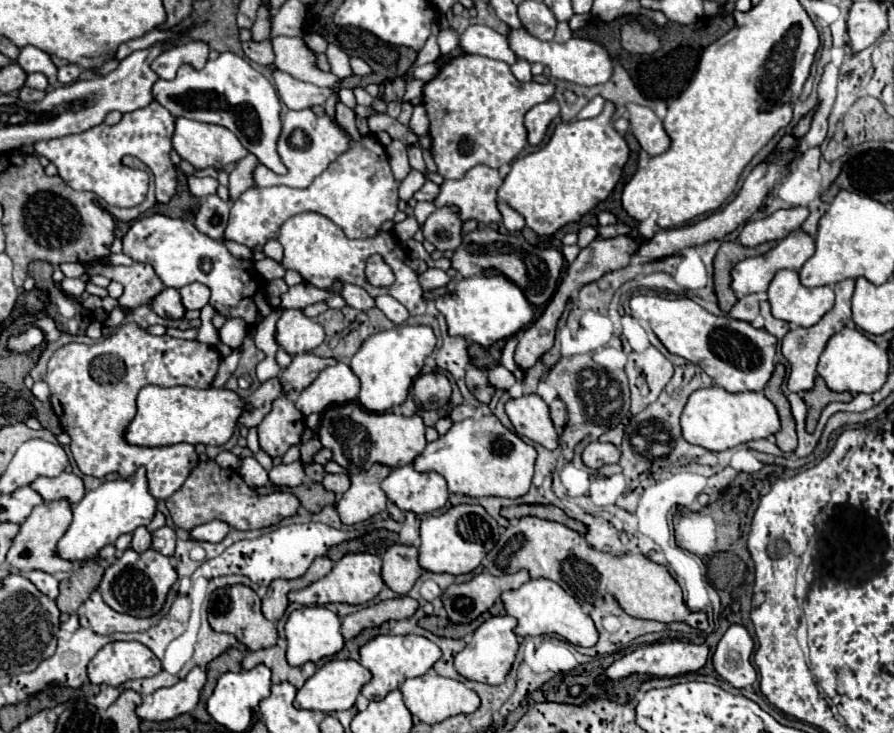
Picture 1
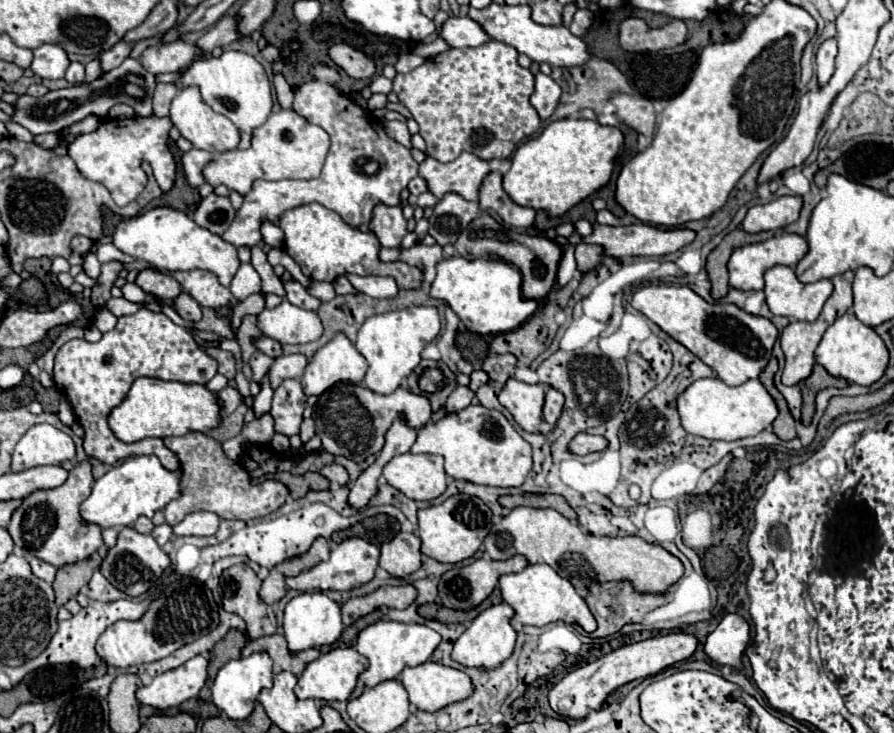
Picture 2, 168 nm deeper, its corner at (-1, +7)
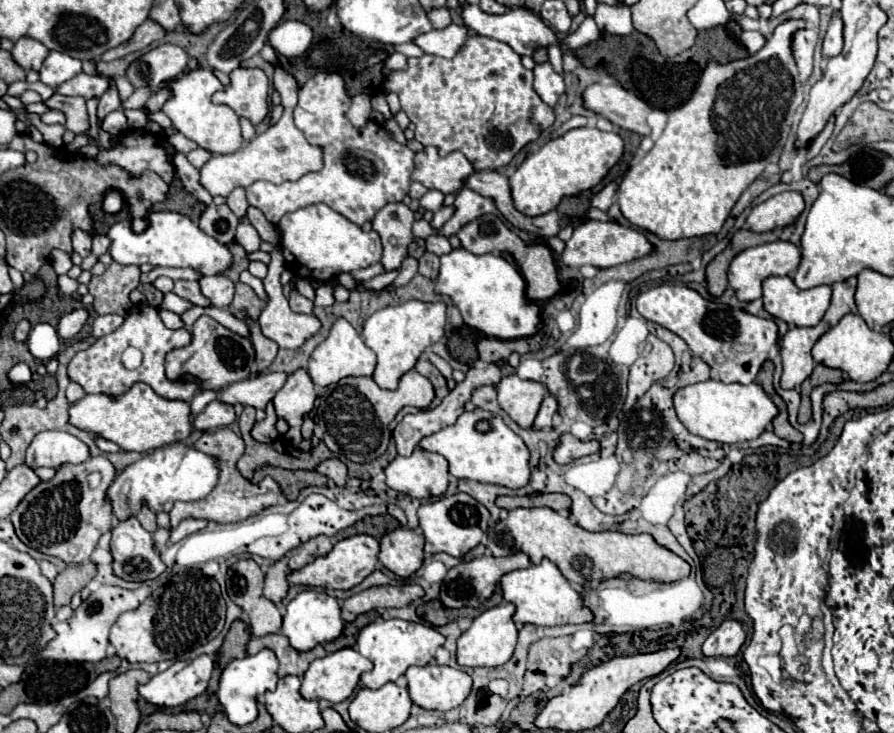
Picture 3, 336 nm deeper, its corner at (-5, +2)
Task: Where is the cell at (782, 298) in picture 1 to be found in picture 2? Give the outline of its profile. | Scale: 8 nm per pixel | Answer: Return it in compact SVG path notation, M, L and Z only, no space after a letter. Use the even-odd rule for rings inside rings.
M774 266L764 272L764 294L766 294L766 304L772 314L786 316L788 320L806 320L814 322L824 306L824 302L832 294L832 282L830 280L818 280L812 284L802 284L794 270L790 266Z

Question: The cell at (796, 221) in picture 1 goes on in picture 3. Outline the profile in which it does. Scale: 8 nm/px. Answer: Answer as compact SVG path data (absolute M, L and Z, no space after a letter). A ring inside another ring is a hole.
M784 191L770 197L768 201L752 207L748 215L748 225L756 233L766 233L792 225L804 211L804 201L800 193Z

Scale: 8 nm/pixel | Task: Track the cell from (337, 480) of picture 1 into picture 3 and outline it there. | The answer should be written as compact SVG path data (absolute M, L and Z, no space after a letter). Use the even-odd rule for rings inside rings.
M332 457L332 459L326 459L324 463L320 463L318 467L316 467L316 471L318 473L322 473L322 475L326 475L330 481L334 481L336 485L344 485L346 483L346 479L348 479L348 475L346 475L346 465L340 461L340 459L336 459L336 457Z

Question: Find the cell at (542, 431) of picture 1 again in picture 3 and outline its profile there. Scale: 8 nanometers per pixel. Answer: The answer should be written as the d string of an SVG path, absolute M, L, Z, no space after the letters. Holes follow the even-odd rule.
M516 375L502 377L496 385L500 407L522 427L532 429L540 403L544 399L546 387L536 381L522 381Z

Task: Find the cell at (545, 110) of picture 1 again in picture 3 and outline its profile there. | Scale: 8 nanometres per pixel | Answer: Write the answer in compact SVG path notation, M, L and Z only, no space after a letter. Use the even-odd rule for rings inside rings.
M550 63L536 65L534 67L534 91L546 105L554 107L558 97L564 93L564 79L562 75L554 73Z

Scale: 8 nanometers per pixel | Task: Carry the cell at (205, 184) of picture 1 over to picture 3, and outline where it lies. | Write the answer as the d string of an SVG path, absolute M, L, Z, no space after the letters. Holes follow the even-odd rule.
M198 147L198 149L190 151L186 157L188 157L188 161L190 161L196 169L200 169L200 167L202 167L210 157L212 157L212 153L210 153L210 151L206 151L206 149L200 149L200 147Z

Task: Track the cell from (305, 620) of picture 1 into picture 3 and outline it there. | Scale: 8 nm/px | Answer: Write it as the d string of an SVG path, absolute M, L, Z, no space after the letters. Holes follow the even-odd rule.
M306 589L302 593L298 593L286 607L286 615L284 615L284 623L282 623L282 633L288 637L290 645L296 651L310 651L316 645L324 645L330 643L334 639L340 637L344 629L344 621L340 617L340 605L334 597L320 593L320 591L312 591Z

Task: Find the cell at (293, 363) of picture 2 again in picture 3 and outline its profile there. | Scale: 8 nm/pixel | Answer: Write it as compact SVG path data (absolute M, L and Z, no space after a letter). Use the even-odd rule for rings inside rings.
M282 371L264 373L254 379L244 379L244 381L224 387L222 393L218 393L218 399L230 405L242 403L242 405L250 405L256 409L264 409L270 397L274 397L282 389L286 379L288 379L288 373L282 373Z

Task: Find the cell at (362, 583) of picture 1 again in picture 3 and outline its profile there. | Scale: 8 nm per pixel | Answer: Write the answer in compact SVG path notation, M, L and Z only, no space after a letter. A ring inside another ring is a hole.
M354 535L344 541L338 541L332 551L326 557L318 557L306 567L294 571L288 575L290 585L302 585L302 587L322 587L322 589L352 589L354 585L362 583L378 563L380 545L370 535Z

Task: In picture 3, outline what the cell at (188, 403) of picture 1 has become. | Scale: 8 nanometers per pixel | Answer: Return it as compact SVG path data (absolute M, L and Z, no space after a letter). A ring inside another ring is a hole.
M136 383L130 391L120 397L108 395L86 395L70 409L70 423L86 433L98 433L108 441L114 441L124 451L146 453L176 441L186 441L192 433L190 405L186 401L170 401L152 391L146 383Z

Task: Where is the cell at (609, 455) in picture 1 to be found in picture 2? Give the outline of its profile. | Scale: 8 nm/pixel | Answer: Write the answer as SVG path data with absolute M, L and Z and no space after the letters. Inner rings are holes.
M580 432L576 434L570 444L568 444L568 450L572 454L590 454L590 452L598 452L598 450L604 450L608 446L606 438L602 436L590 436L586 432Z

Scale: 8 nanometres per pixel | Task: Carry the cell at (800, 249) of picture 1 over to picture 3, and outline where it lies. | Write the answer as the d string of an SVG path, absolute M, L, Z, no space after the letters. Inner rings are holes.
M774 241L774 243L764 243L758 247L750 247L744 249L742 253L738 253L730 265L728 271L728 283L734 289L736 297L740 301L754 301L762 297L762 281L770 275L788 275L790 271L796 271L800 265L800 249L794 243L788 241Z

